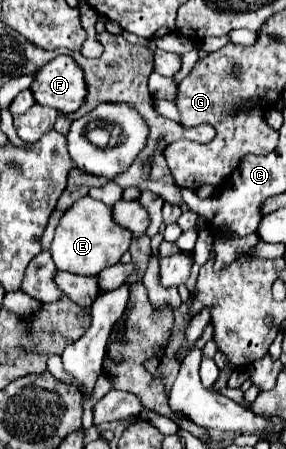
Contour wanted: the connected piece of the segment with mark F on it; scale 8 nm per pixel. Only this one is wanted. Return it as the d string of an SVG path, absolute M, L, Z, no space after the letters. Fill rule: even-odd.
M59 55L35 73L31 91L39 105L75 113L87 97L85 73L71 55Z

